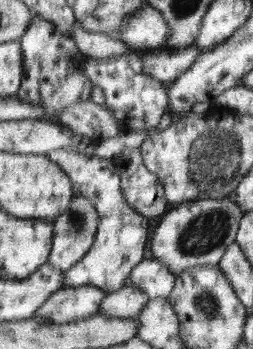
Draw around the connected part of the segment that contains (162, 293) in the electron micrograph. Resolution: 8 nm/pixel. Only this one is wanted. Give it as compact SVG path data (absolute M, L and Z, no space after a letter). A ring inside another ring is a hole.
M147 257L132 269L128 282L143 290L149 298L168 297L178 278L172 271L160 266L160 262Z

